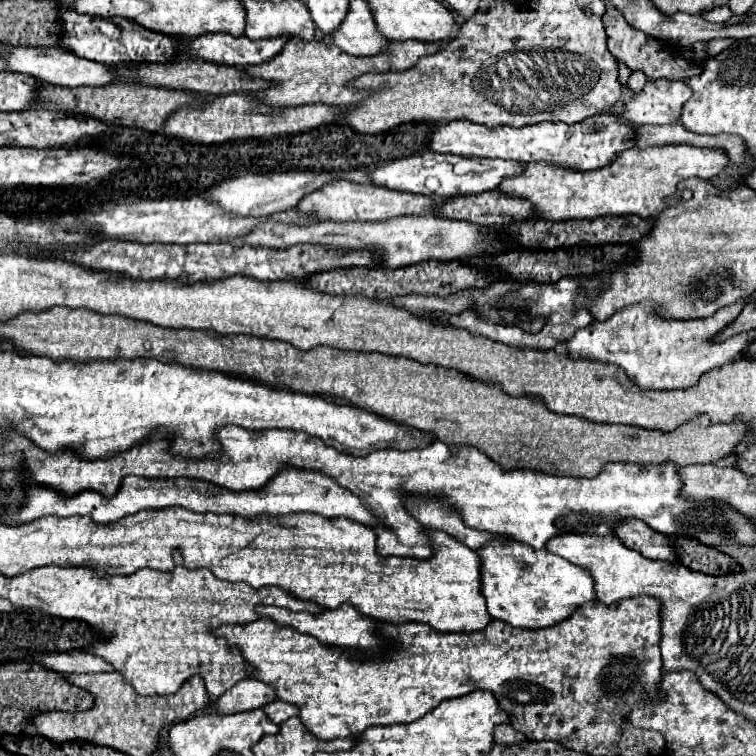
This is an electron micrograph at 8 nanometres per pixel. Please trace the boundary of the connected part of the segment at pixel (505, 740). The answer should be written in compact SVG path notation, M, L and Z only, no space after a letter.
M497 726L495 728L495 742L499 744L505 744L505 746L511 746L511 744L519 744L523 742L523 734L515 732L511 726Z

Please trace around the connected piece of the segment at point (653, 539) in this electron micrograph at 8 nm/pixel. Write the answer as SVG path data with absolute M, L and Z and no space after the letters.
M623 520L613 528L613 532L627 548L639 552L645 558L675 562L675 552L667 536L647 528L643 520Z

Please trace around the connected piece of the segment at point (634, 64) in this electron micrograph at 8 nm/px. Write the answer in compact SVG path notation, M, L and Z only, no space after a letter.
M607 4L607 14L603 16L603 24L607 30L607 48L613 56L623 62L625 66L629 66L631 70L641 70L647 80L655 80L655 78L677 78L677 80L687 80L695 74L701 74L701 66L689 64L685 58L681 58L677 54L677 58L671 54L671 50L667 46L663 46L659 40L647 36L645 32L637 32L635 28L631 28L627 22L623 22L623 16L619 16L615 12L615 8L611 8Z

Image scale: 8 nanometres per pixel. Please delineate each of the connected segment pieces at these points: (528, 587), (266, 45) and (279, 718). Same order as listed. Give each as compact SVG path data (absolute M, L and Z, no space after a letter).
M491 540L479 550L481 560L481 594L487 602L487 612L491 618L497 618L501 622L507 622L515 628L547 628L553 626L565 618L571 616L571 612L589 602L595 600L593 590L593 578L583 568L563 560L561 556L555 556L551 552L533 550L531 546L515 540Z
M219 32L219 34L203 34L191 42L185 42L185 50L193 58L245 68L263 64L273 56L277 56L289 38L291 38L289 34L283 34L275 38L249 40L247 36L231 36Z
M275 700L275 702L267 704L263 710L275 724L281 724L291 716L299 716L299 708L297 710L295 708L297 708L295 704L289 704L289 702L283 702L283 700Z

